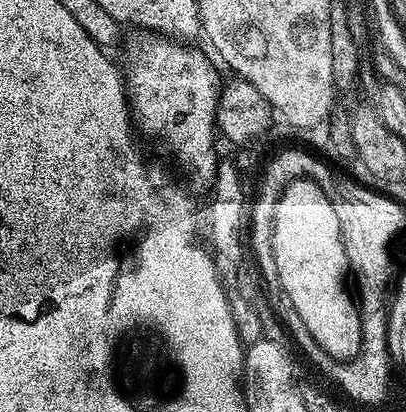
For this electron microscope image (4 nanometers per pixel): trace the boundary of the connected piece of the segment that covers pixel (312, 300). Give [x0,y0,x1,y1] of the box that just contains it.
[272,179,362,359]

